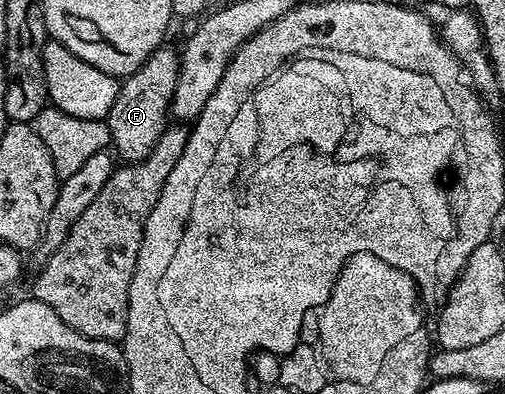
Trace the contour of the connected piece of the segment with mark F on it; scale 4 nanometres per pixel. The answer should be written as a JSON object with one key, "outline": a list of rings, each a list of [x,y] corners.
{"outline":[[[163,45],[149,56],[144,64],[133,73],[132,76],[125,78],[120,84],[116,100],[112,103],[112,110],[104,119],[109,127],[109,135],[113,148],[116,147],[117,156],[125,162],[143,161],[149,155],[158,142],[161,135],[168,125],[168,116],[172,95],[175,93],[176,79],[179,78],[179,59],[177,50],[170,49],[168,45]]]}

